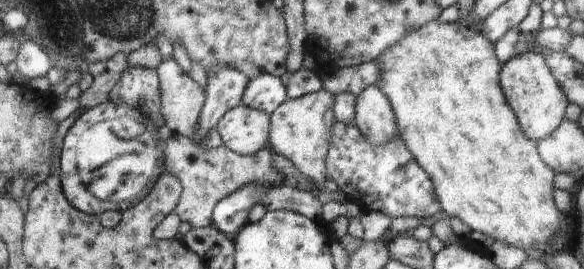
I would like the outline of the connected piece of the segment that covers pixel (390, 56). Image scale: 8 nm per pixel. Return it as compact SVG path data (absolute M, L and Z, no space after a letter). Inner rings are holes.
M433 19L433 21L425 23L425 25L419 25L419 27L411 29L399 43L395 43L393 47L383 51L375 61L379 63L379 81L375 83L375 87L379 87L381 91L384 91L385 97L392 104L396 122L399 124L401 139L403 139L407 149L411 151L415 161L431 178L442 211L445 211L449 217L461 219L471 231L479 231L479 233L483 233L487 237L498 241L505 241L506 243L520 246L523 249L539 247L543 243L551 243L555 233L561 229L561 221L563 221L561 211L553 203L553 177L555 177L555 173L553 173L553 168L550 168L540 155L540 150L537 147L539 143L530 140L524 134L524 131L521 131L520 122L516 118L516 112L512 110L512 106L508 103L504 92L501 91L500 73L502 65L495 55L494 44L480 31L461 27L458 22L448 23Z

